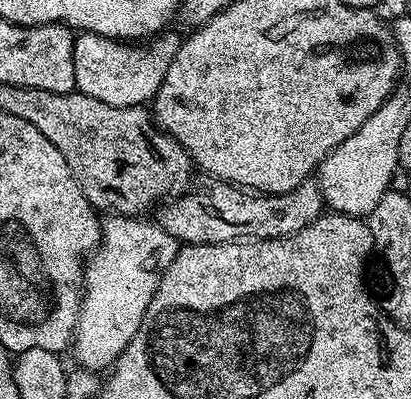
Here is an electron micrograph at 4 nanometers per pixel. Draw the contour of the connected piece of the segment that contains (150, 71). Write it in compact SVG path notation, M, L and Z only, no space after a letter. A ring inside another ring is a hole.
M164 31L150 42L148 49L139 49L138 44L114 41L111 37L102 37L96 33L80 32L73 47L73 75L75 88L80 93L89 95L93 99L101 99L101 103L109 103L109 107L129 107L130 105L146 106L154 98L156 91L161 87L165 71L169 63L179 50L180 34Z

